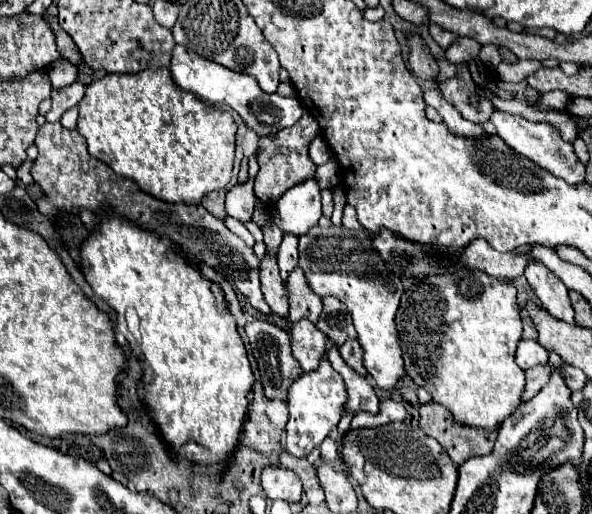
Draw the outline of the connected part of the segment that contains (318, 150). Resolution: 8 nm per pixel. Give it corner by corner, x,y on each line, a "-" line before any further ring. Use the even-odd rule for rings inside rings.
318,136
316,140
312,140
312,144
310,144
310,158
312,158
312,162
314,162
316,166
328,162
330,150
328,150
328,146
326,146
326,142
324,142
322,136

